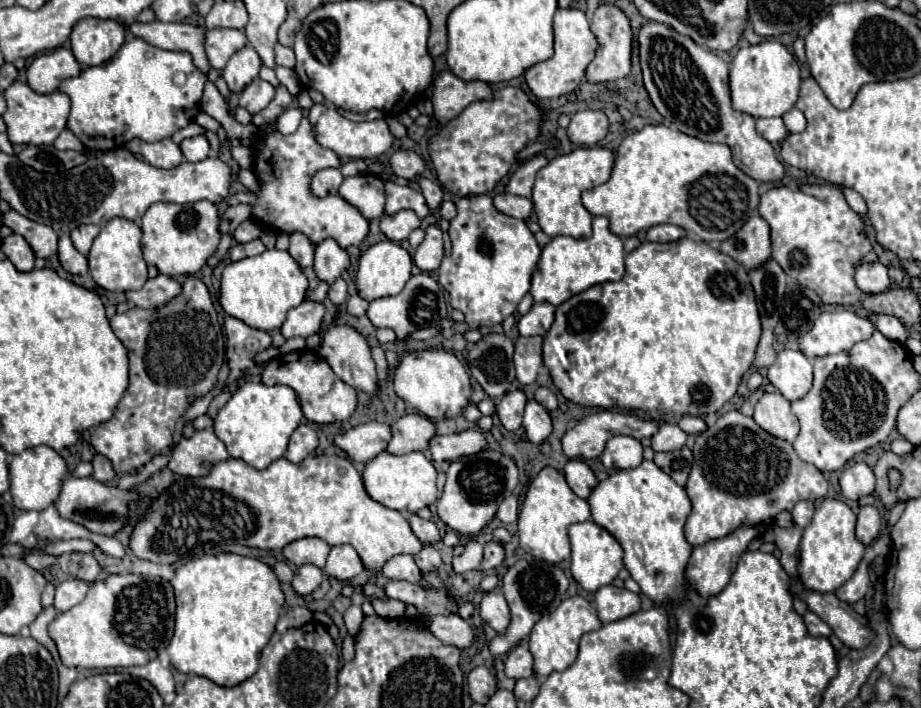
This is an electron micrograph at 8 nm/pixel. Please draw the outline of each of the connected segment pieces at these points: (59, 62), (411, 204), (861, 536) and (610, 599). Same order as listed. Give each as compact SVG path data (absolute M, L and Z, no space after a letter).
M57 47L31 61L27 69L27 81L33 91L45 95L57 91L63 79L77 77L79 73L81 73L81 65L73 57L71 49Z
M385 179L385 197L387 197L387 205L385 205L387 215L393 215L401 209L411 209L417 213L419 219L423 219L429 213L426 201L419 191L415 191L413 187L397 185L391 179Z
M873 505L861 507L861 511L857 515L857 539L865 547L871 547L881 533L881 525L883 525L883 519L881 519L881 513L877 507L873 507Z
M605 585L595 591L595 609L603 623L611 623L631 613L637 613L641 607L639 595L631 593L629 589L621 589L615 585Z

